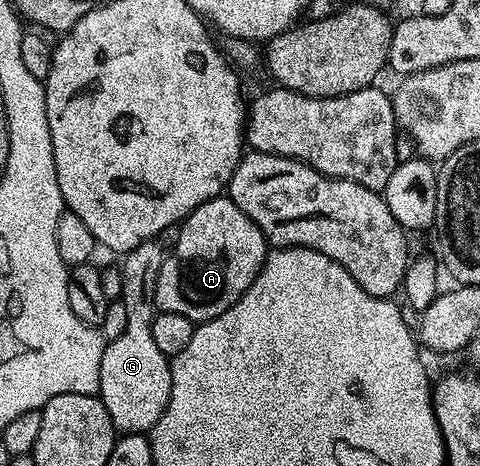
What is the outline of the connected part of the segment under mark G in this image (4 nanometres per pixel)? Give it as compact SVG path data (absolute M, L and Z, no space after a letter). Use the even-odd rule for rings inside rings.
M156 239L143 242L139 246L132 248L130 252L124 253L123 262L120 261L119 267L123 278L123 290L119 301L126 308L127 324L123 334L119 338L108 341L103 350L103 358L99 362L99 393L103 406L107 406L107 414L111 414L111 422L118 433L121 434L145 434L159 422L167 402L171 398L171 370L169 369L170 357L155 346L155 338L151 338L149 323L155 315L155 286L159 282L159 270L163 266L167 255L166 249L157 245Z

